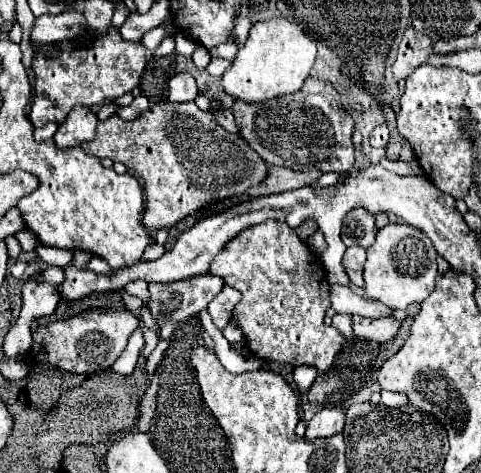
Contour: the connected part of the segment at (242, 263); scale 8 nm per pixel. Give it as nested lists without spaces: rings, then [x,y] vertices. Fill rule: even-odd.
[[[263,221],[263,225],[253,225],[239,233],[217,255],[211,273],[221,275],[227,285],[241,291],[243,299],[233,309],[233,317],[241,325],[245,343],[255,357],[291,367],[309,365],[323,375],[347,343],[347,337],[323,323],[331,303],[319,255],[285,223]]]

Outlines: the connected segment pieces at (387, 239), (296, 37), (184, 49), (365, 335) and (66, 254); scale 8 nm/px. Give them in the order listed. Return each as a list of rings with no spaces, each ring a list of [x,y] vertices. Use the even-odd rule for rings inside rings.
[[[389,223],[377,231],[375,243],[367,249],[363,277],[369,299],[377,299],[391,309],[405,309],[411,303],[421,303],[435,289],[437,251],[421,229]]]
[[[271,17],[253,23],[245,45],[237,51],[233,65],[223,73],[223,89],[245,103],[267,101],[279,95],[295,93],[303,87],[305,79],[317,57],[317,43],[307,37],[297,23],[285,17]]]
[[[179,33],[179,35],[175,37],[175,41],[177,41],[177,55],[185,55],[185,57],[191,57],[191,55],[193,55],[193,51],[195,51],[195,41],[193,41],[191,37]]]
[[[353,315],[353,333],[357,339],[367,339],[375,343],[387,343],[391,341],[397,331],[401,329],[401,321],[391,315],[379,317],[379,319],[367,319],[361,315]]]
[[[37,245],[35,247],[37,255],[47,263],[47,265],[59,265],[59,267],[67,267],[73,259],[73,251],[65,251],[65,249],[53,249],[53,247],[43,247]]]

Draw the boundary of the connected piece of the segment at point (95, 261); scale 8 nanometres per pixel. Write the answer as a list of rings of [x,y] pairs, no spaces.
[[[97,255],[91,257],[91,261],[89,261],[89,269],[95,271],[95,273],[103,273],[103,275],[111,275],[111,273],[113,273],[113,269],[107,265],[107,261],[101,259],[101,257],[97,257]]]

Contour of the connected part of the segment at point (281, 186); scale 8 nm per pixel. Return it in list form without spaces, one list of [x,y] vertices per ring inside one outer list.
[[[269,167],[269,177],[263,181],[263,185],[253,187],[249,191],[251,197],[259,195],[271,195],[271,193],[283,193],[283,191],[293,191],[303,185],[313,185],[323,173],[321,171],[291,171],[285,167]]]

